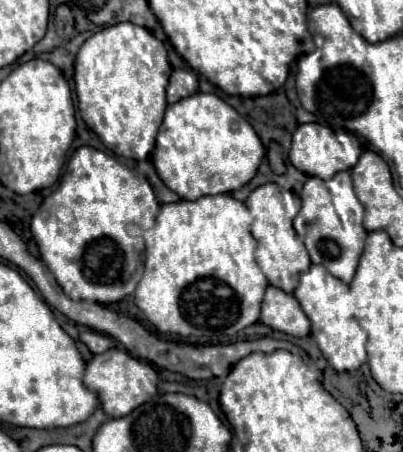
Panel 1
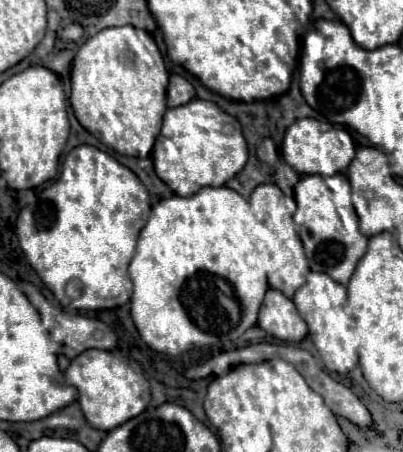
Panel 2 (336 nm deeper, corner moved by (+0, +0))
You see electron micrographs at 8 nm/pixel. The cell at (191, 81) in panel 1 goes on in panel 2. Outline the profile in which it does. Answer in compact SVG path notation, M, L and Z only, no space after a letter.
M172 74L170 76L170 86L167 88L167 107L172 108L176 106L182 106L182 104L188 104L192 98L196 96L192 84L178 76L178 74Z

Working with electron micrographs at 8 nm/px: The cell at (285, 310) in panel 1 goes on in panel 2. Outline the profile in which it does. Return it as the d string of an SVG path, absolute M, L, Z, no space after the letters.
M268 290L258 314L258 326L284 342L300 342L308 328L306 322L298 316L294 302L278 290Z

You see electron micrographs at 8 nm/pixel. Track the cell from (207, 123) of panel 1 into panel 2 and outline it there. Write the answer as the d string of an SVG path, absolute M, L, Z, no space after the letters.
M190 100L184 106L168 108L160 136L152 150L154 170L178 196L190 196L200 186L224 186L248 160L246 140L236 118L208 100Z

